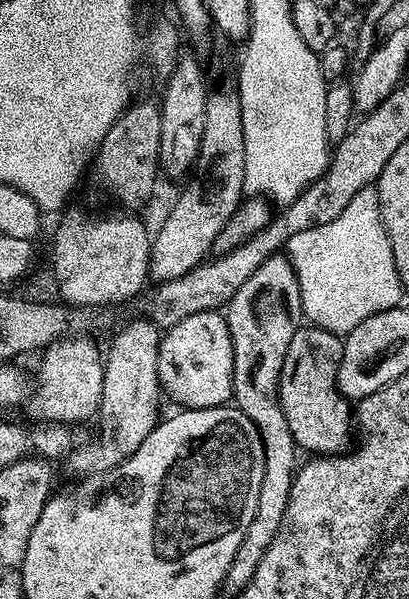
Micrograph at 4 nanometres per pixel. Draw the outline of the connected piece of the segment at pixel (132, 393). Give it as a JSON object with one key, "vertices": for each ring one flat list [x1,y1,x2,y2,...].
{"vertices":[[144,316,123,327,113,338,109,350,104,355,105,375,103,376,103,396,101,397,101,435,86,446,78,445,72,451,73,466,78,475,93,476,116,466,124,458,139,448,143,440,157,427,157,401,163,398,161,381,157,376,159,344,162,331]]}

